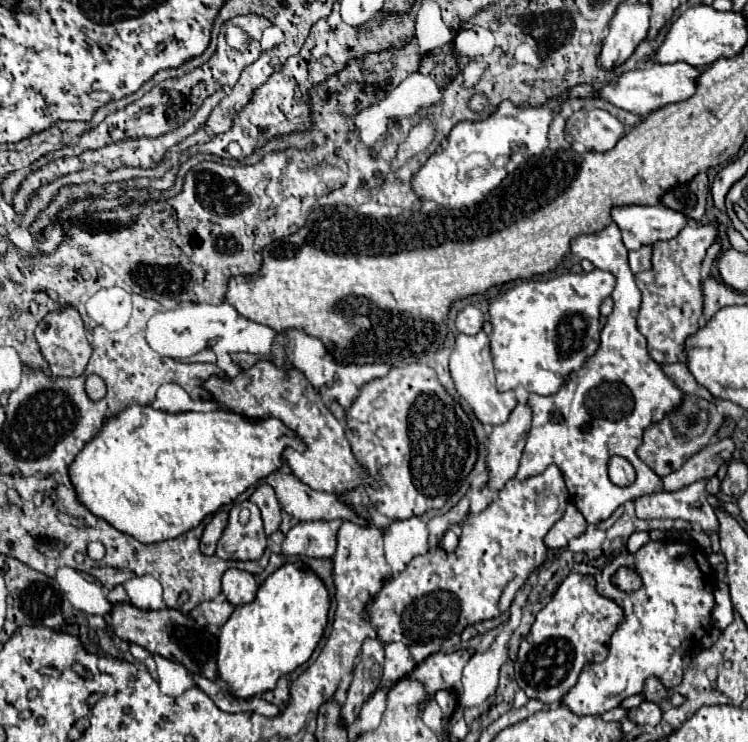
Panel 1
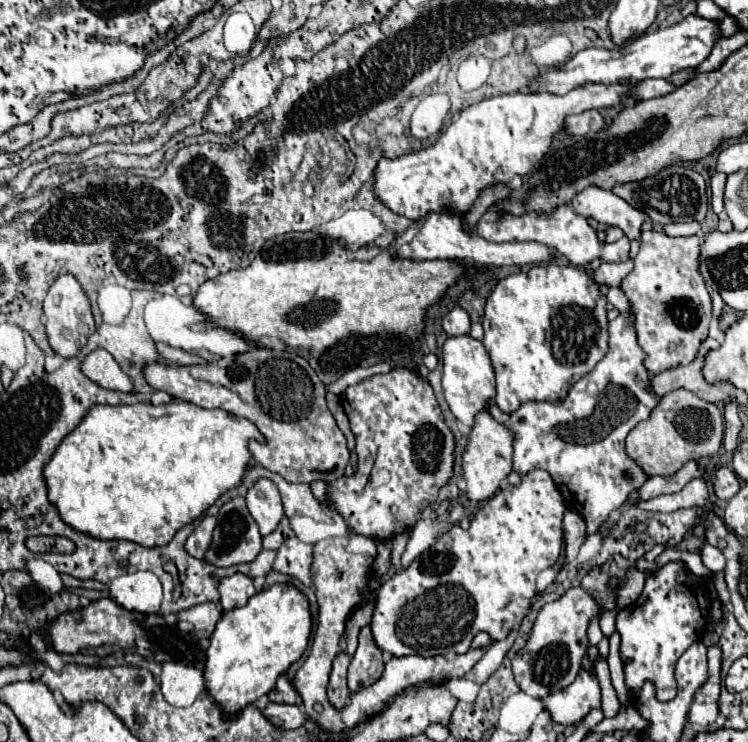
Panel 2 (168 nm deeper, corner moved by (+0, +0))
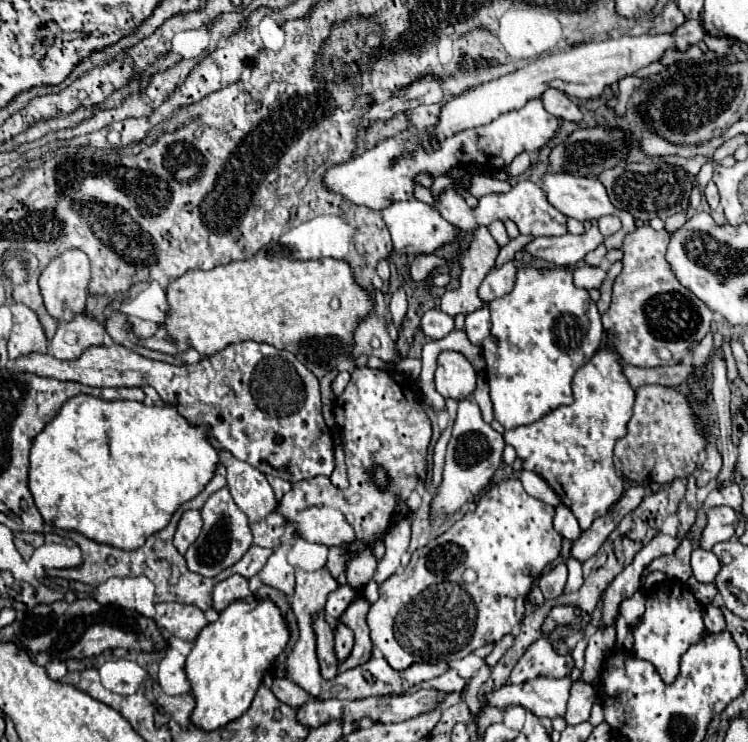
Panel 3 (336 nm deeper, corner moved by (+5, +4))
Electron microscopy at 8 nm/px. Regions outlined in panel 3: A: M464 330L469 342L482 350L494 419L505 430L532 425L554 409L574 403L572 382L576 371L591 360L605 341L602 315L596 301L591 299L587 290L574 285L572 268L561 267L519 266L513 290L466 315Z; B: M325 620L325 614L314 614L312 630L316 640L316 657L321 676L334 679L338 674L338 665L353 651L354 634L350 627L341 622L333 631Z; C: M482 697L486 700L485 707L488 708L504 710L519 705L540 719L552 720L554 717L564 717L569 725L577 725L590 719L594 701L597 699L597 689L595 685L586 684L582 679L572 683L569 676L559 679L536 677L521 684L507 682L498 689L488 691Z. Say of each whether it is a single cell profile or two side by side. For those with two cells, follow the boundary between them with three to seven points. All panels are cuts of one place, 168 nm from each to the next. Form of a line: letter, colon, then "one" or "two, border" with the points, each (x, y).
A: two, border (488, 304), (489, 320), (491, 323), (490, 331), (480, 345)
B: two, border (334, 631), (333, 650), (340, 662)
C: two, border (572, 683), (565, 706), (564, 718)

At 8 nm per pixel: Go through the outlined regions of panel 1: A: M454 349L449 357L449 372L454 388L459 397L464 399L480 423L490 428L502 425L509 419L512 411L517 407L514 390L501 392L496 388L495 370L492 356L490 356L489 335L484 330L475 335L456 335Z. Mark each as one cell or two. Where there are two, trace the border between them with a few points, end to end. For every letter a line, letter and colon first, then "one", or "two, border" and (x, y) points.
A: one

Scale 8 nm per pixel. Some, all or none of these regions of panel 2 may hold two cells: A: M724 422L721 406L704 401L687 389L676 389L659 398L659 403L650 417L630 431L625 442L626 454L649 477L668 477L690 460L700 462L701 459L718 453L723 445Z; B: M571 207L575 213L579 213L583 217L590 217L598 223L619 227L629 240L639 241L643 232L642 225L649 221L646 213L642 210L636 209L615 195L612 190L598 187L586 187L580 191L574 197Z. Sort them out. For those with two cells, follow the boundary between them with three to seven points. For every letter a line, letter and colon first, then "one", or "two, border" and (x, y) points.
A: one
B: one

